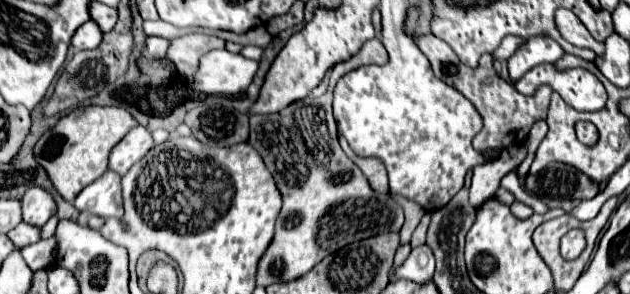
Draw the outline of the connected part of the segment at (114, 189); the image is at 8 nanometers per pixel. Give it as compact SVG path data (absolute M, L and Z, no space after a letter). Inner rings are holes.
M103 173L97 181L87 185L77 197L75 207L79 211L89 211L101 217L121 217L121 175L119 173Z

